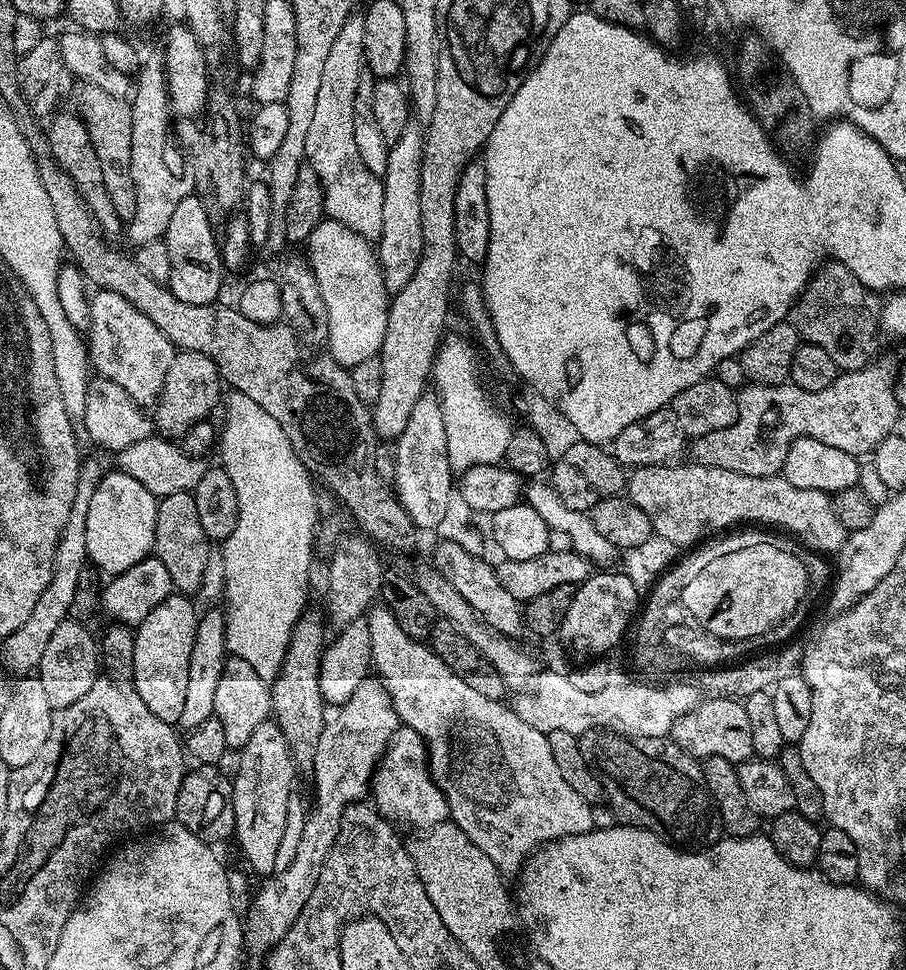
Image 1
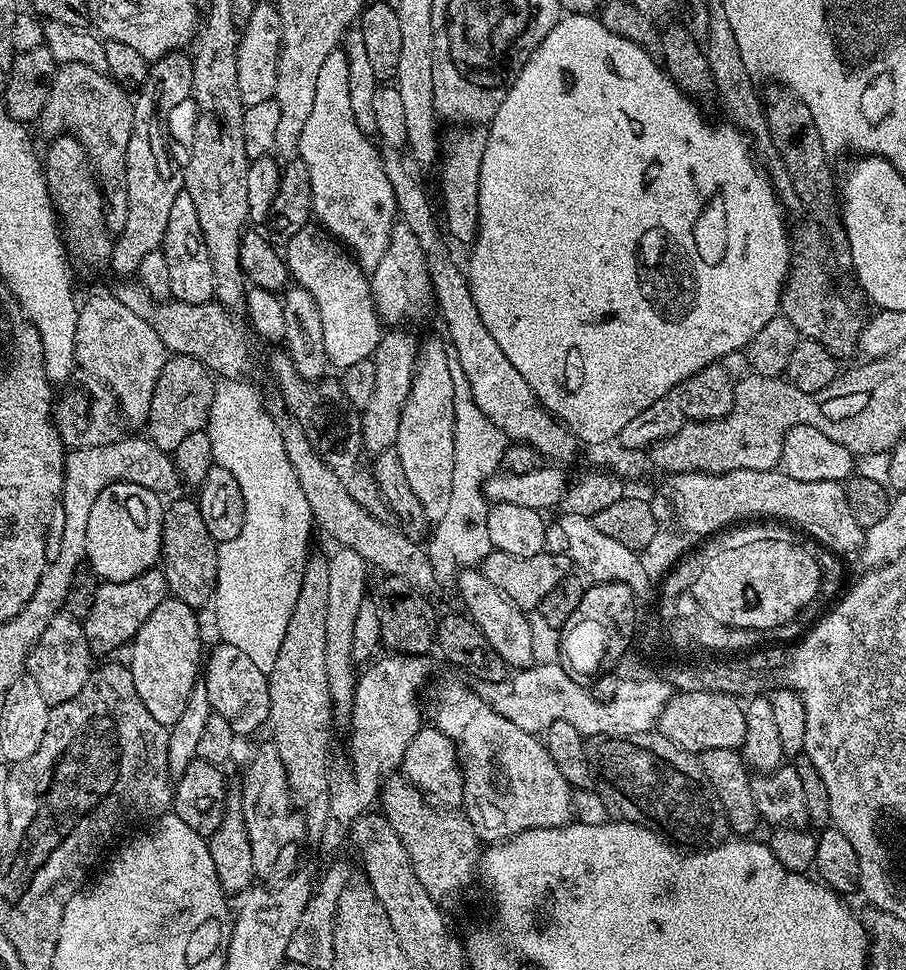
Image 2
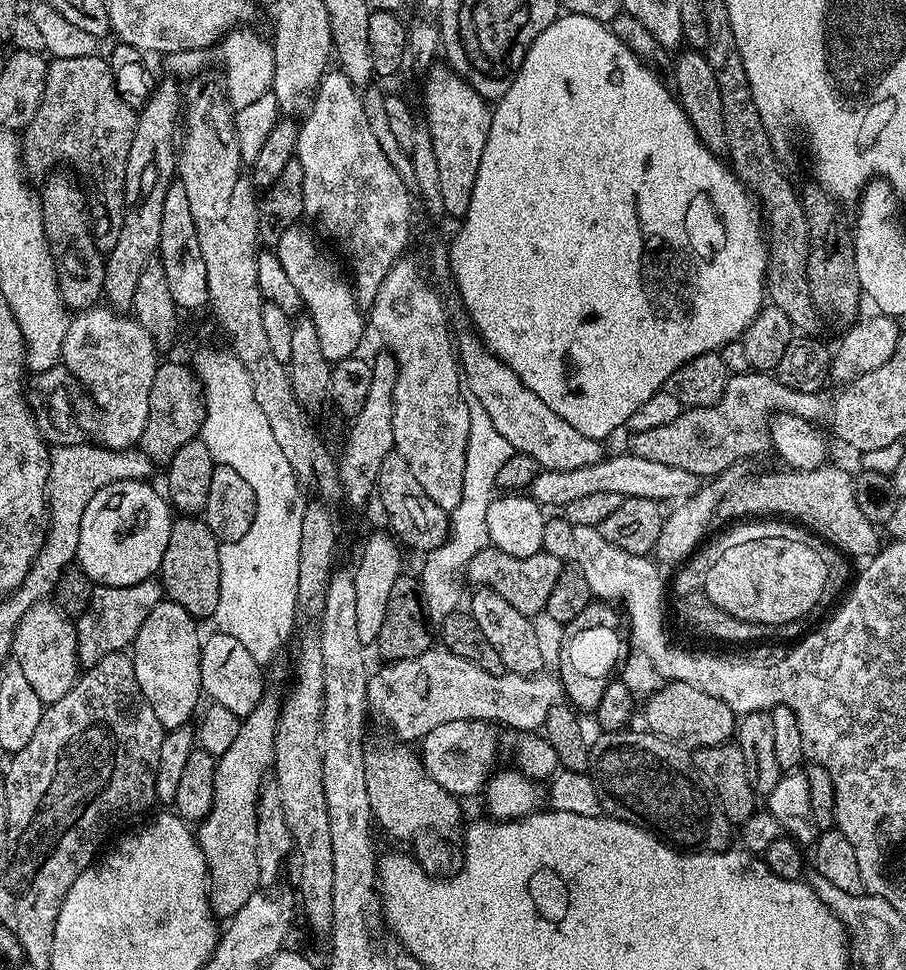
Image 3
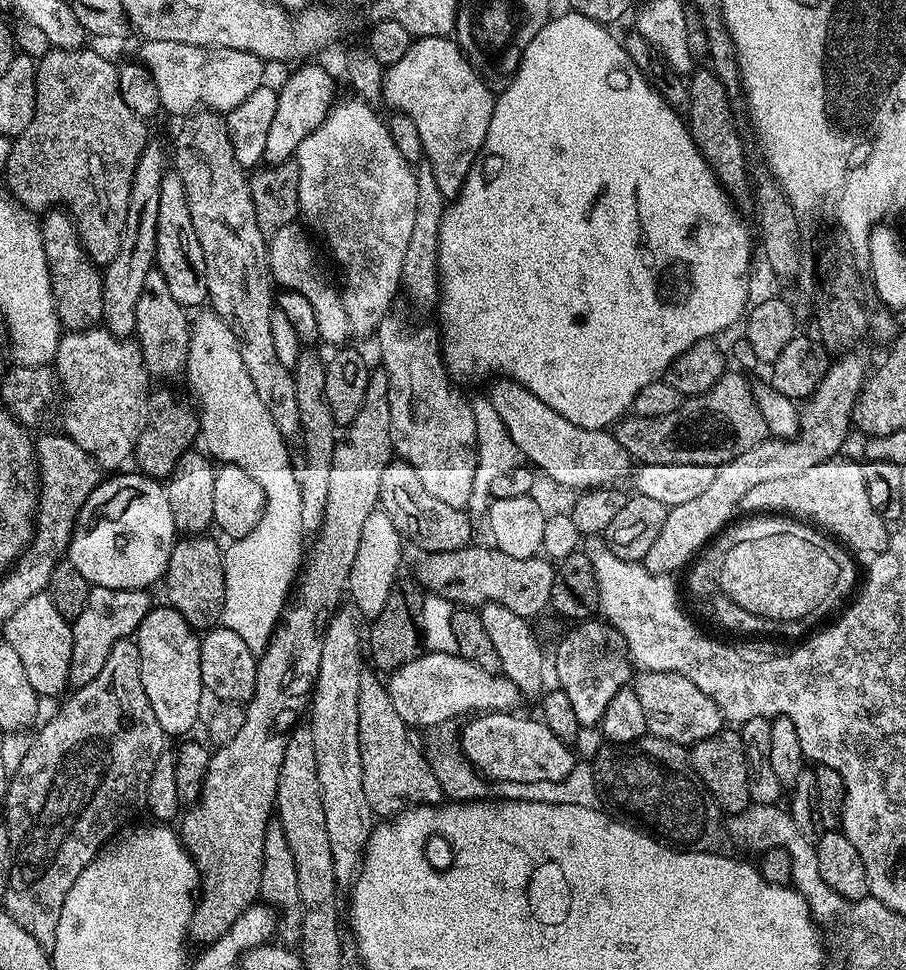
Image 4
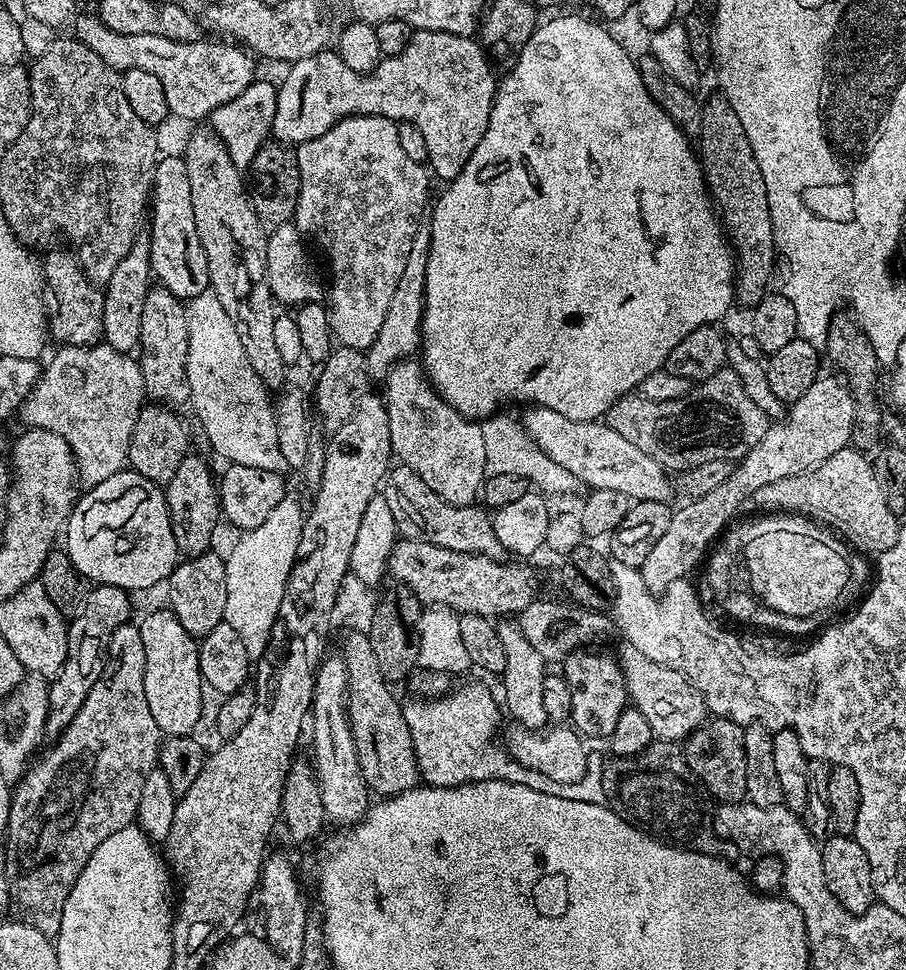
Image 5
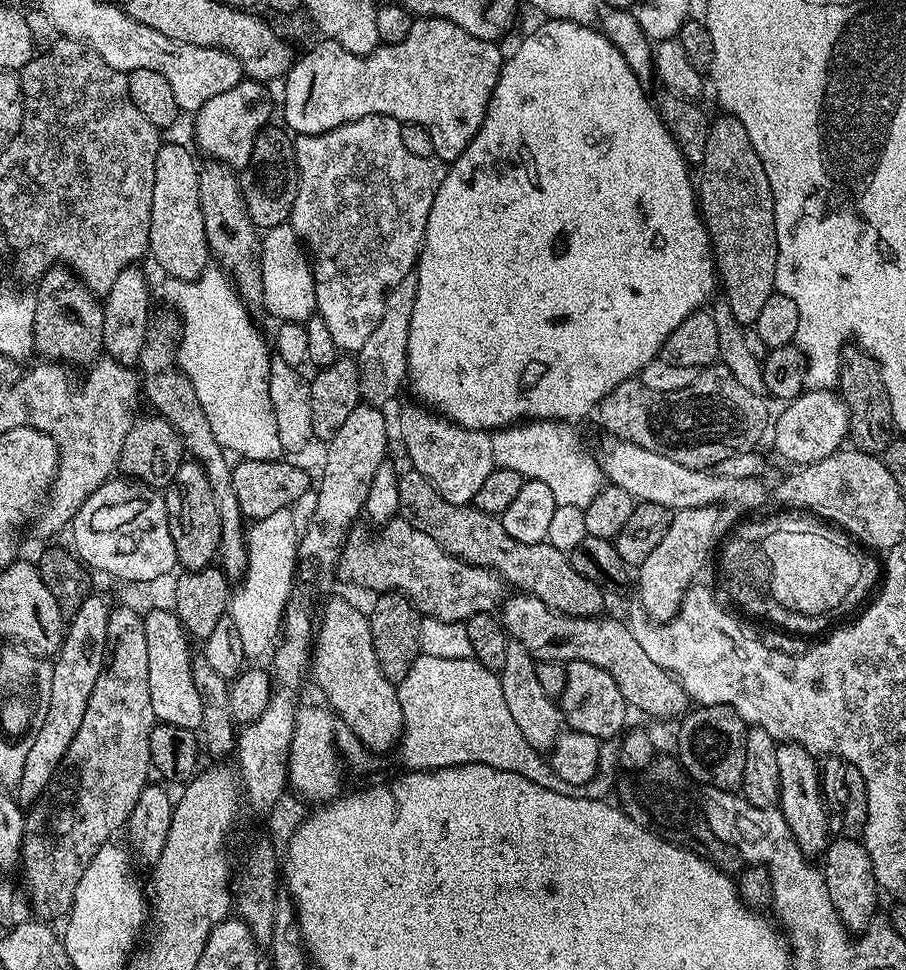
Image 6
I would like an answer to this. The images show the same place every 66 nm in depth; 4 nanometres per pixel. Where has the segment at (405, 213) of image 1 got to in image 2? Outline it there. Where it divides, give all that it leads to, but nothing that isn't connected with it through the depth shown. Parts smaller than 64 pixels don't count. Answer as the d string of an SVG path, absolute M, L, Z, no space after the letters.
M403 222L397 223L390 234L390 246L382 254L382 262L370 273L372 300L381 321L388 326L403 325L403 320L416 316L420 308L433 303L431 280L428 277L426 256L418 246L417 235Z

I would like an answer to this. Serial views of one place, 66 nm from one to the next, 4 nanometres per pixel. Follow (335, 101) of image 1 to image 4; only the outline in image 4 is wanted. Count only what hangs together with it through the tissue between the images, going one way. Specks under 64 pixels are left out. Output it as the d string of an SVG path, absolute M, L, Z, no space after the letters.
M351 99L344 100L341 104L339 101L324 119L322 126L318 126L318 130L314 130L309 136L302 138L294 159L298 166L298 198L300 199L300 216L303 223L313 233L316 231L328 243L328 248L332 251L333 258L340 263L340 268L344 271L342 295L346 306L346 318L350 322L350 333L353 337L371 337L375 333L376 327L384 321L385 316L389 315L391 308L388 307L392 304L392 298L402 288L400 282L402 262L406 258L406 245L410 242L411 232L414 231L414 214L418 210L418 182L416 181L416 168L409 164L406 158L402 158L402 154L398 154L398 146L394 146L394 138L390 138L390 130L387 123L382 118L380 120L379 113L369 105L364 104L361 99Z

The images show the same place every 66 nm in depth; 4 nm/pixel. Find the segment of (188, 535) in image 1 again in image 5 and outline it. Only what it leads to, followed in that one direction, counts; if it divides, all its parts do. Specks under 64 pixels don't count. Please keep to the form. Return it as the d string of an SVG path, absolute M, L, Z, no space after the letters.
M216 550L203 552L201 556L189 556L181 559L176 568L168 575L167 607L176 615L178 622L186 626L192 636L202 638L214 630L214 626L224 623L226 610L226 566L225 557Z

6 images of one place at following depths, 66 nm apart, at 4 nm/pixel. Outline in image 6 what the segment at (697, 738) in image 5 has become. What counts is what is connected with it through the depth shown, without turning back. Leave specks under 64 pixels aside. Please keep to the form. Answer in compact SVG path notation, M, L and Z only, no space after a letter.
M701 704L693 707L679 721L676 752L684 771L697 785L736 792L743 785L746 770L746 734L744 719L733 708L721 704Z

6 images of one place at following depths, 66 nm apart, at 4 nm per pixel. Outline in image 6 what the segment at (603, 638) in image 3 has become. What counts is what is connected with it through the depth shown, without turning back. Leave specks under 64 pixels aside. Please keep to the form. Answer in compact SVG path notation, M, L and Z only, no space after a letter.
M571 661L567 665L566 690L558 698L558 707L562 713L562 720L573 732L590 734L601 742L619 737L625 727L624 719L630 715L630 709L622 698L622 690L614 678L606 670L598 666L590 666L590 662Z

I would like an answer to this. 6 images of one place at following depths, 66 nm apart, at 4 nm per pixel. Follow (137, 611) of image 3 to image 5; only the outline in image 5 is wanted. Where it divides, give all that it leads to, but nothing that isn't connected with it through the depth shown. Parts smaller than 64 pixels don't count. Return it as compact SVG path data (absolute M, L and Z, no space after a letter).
M109 584L95 585L86 598L86 607L82 614L74 618L68 625L68 653L66 662L57 676L51 677L47 685L49 694L49 712L45 720L44 735L49 741L55 742L74 722L78 710L82 710L82 702L86 702L86 694L94 690L94 682L108 665L108 647L110 638L118 626L129 623L132 604L128 601L129 593L118 586Z

